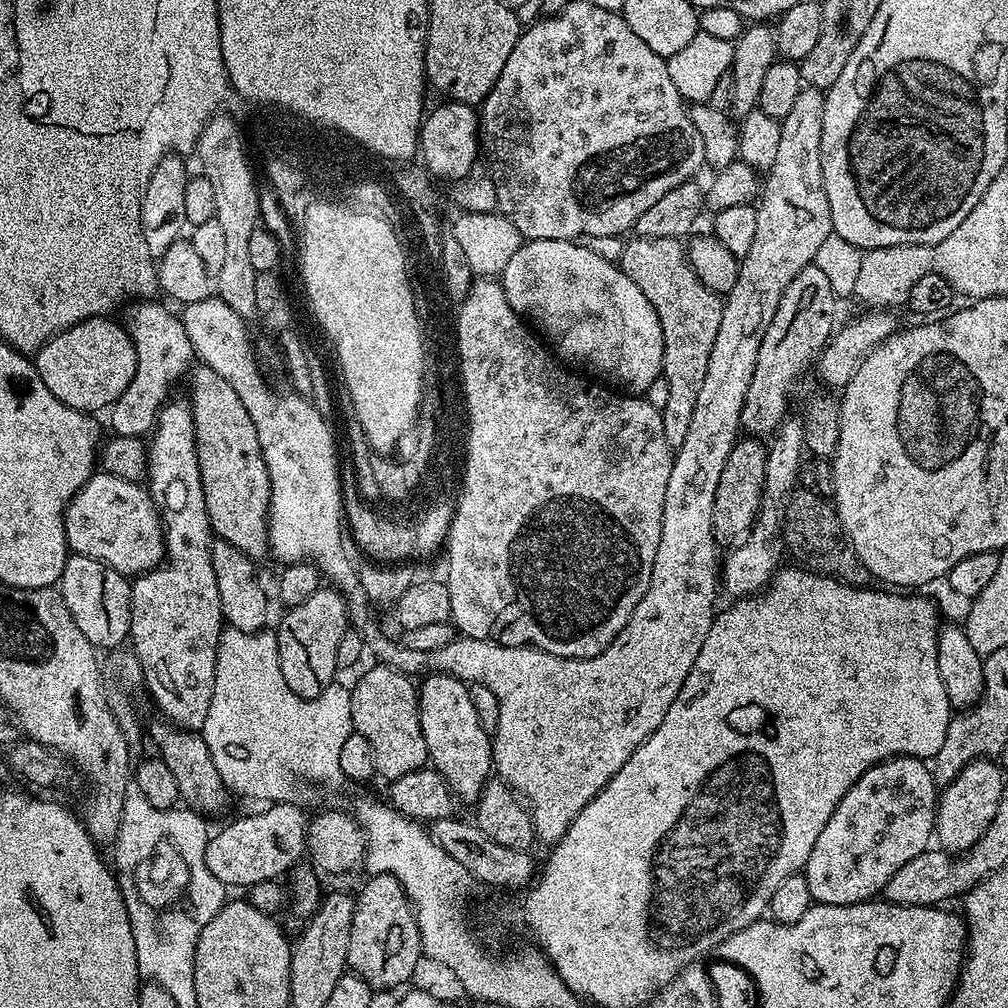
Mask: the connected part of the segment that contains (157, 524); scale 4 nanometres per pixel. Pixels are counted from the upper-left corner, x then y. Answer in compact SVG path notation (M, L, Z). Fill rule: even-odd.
M103 470L91 476L64 507L64 533L69 553L94 558L129 578L135 578L155 568L162 560L162 525L147 487L126 482L126 478L114 478Z

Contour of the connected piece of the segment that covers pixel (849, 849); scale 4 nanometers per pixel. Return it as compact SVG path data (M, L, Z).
M895 756L866 770L866 774L846 790L834 814L830 814L830 822L826 822L822 834L818 834L810 858L804 863L802 874L810 886L813 901L817 904L859 904L879 897L886 882L894 878L895 871L902 870L910 858L918 858L918 854L928 851L936 827L937 803L938 786L925 761L914 756Z

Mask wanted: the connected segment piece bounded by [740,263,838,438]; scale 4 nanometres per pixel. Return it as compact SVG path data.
M815 263L807 264L802 271L786 286L782 294L782 302L778 302L778 310L774 314L774 322L770 322L770 330L766 330L766 338L762 338L762 346L758 346L758 358L754 362L754 378L750 378L750 390L746 390L746 402L742 406L740 426L745 433L756 438L764 438L775 433L785 419L784 411L788 408L788 391L792 383L804 372L804 367L817 359L818 353L828 343L834 332L832 323L836 320L836 304L838 297L830 286L830 278L818 270Z

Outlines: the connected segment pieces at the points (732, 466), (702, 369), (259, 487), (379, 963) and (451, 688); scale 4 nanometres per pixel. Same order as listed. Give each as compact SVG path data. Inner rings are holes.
M756 438L737 439L730 450L730 458L726 458L726 466L722 466L722 475L718 478L718 490L714 490L714 514L710 514L717 545L735 545L751 532L764 500L767 457L767 447Z
M632 238L624 245L618 266L646 294L650 306L654 306L654 314L658 314L658 322L662 326L662 342L664 343L664 371L662 378L670 390L666 397L666 406L660 409L662 418L662 434L666 434L666 442L673 450L682 446L682 441L690 427L690 417L694 415L694 402L698 402L698 393L702 381L706 379L706 365L710 363L710 350L714 350L714 337L718 334L718 325L722 322L724 301L715 292L711 292L698 278L688 261L685 245L674 238Z
M196 366L192 372L192 400L190 399L194 430L196 431L196 453L198 454L198 470L202 478L202 494L206 502L206 514L213 533L219 539L230 542L230 546L246 553L253 562L259 556L268 556L268 503L272 487L266 470L266 462L262 458L262 450L258 446L258 430L254 430L254 422L250 422L250 414L246 414L246 406L242 406L242 398L234 394L234 389L226 378L214 374L206 366Z
M385 872L367 877L364 889L355 893L354 918L350 922L348 968L360 976L373 990L396 988L416 972L422 961L416 913L408 903L398 878Z
M428 674L419 681L418 703L431 767L439 772L457 801L475 802L488 783L494 765L490 733L482 730L468 689L465 681L453 676Z

